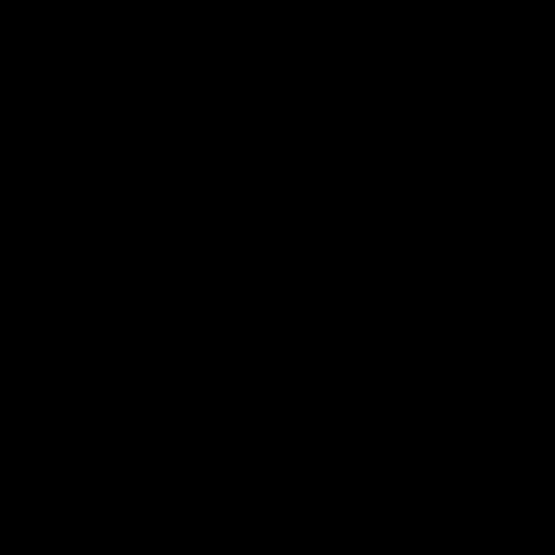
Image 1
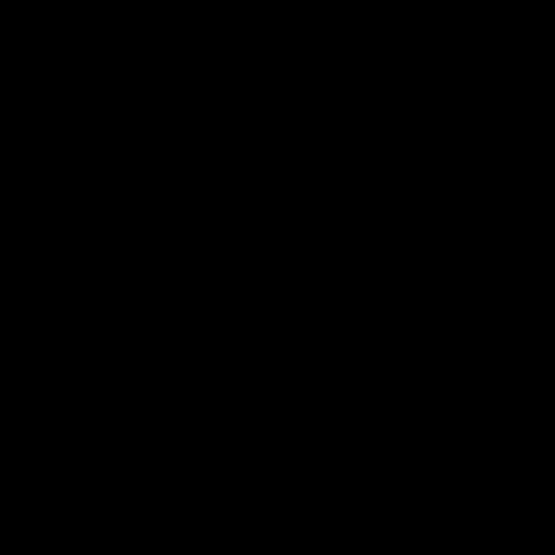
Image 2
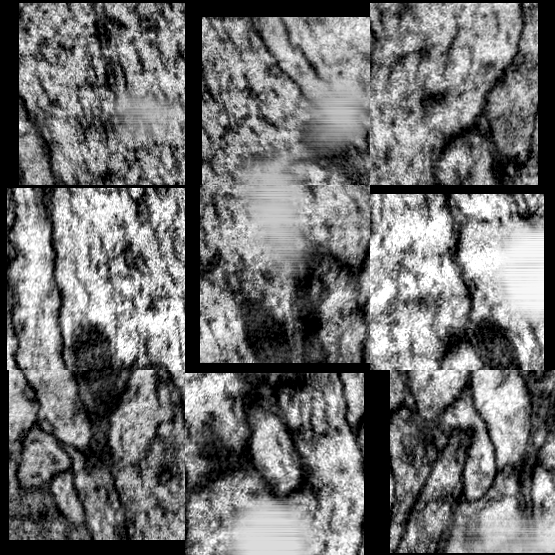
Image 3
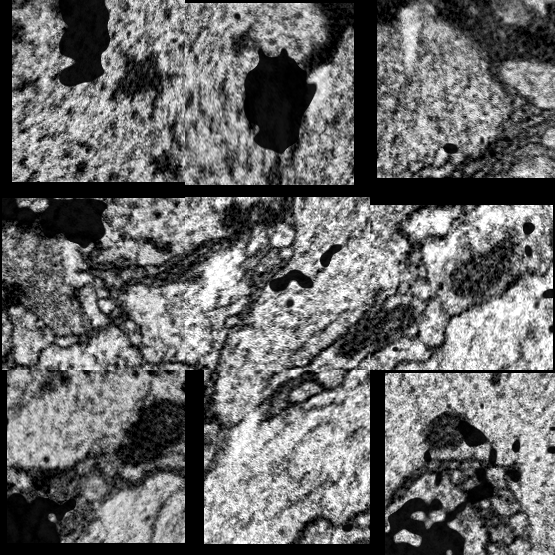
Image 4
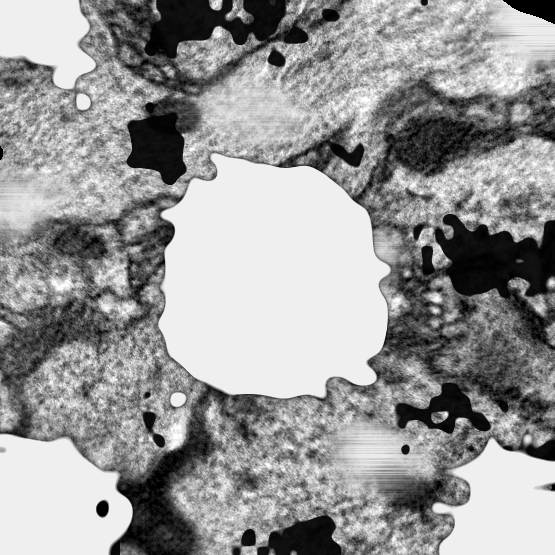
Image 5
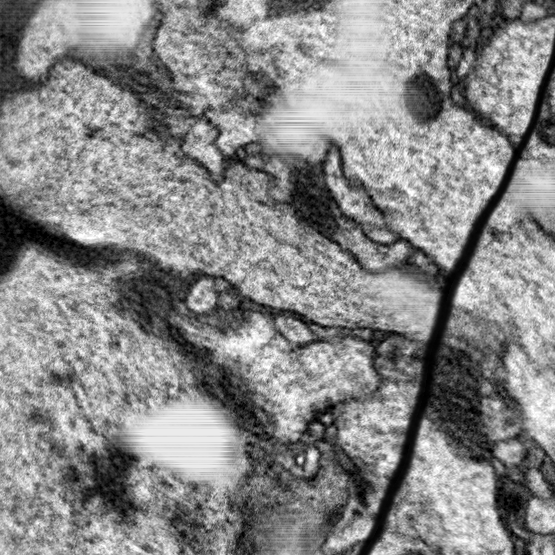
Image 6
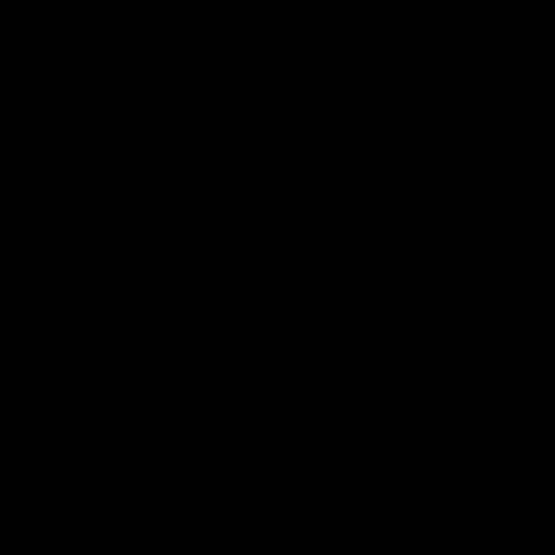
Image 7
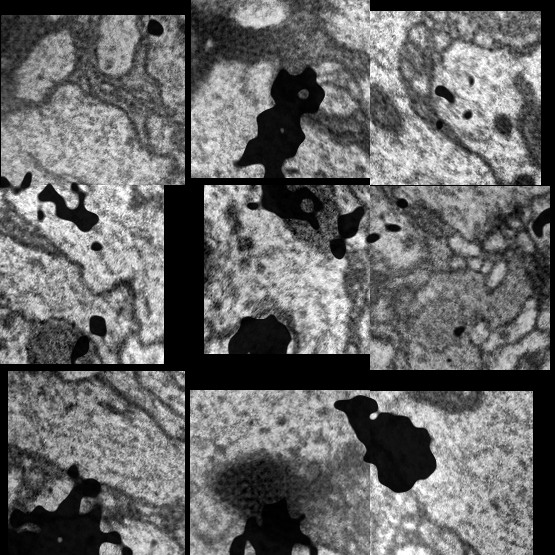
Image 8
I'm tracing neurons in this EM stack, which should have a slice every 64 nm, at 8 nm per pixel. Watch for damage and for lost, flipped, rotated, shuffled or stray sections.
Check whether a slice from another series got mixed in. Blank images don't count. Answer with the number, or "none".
3

